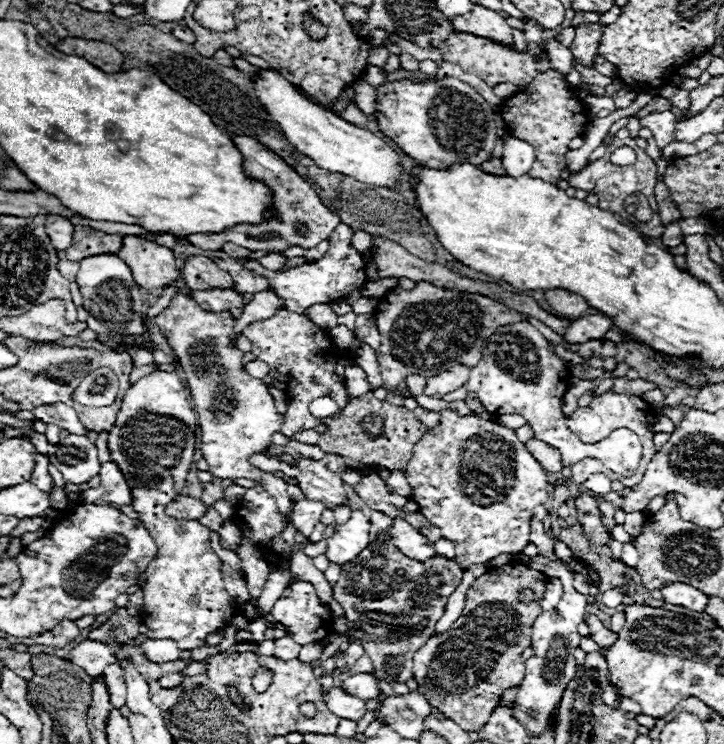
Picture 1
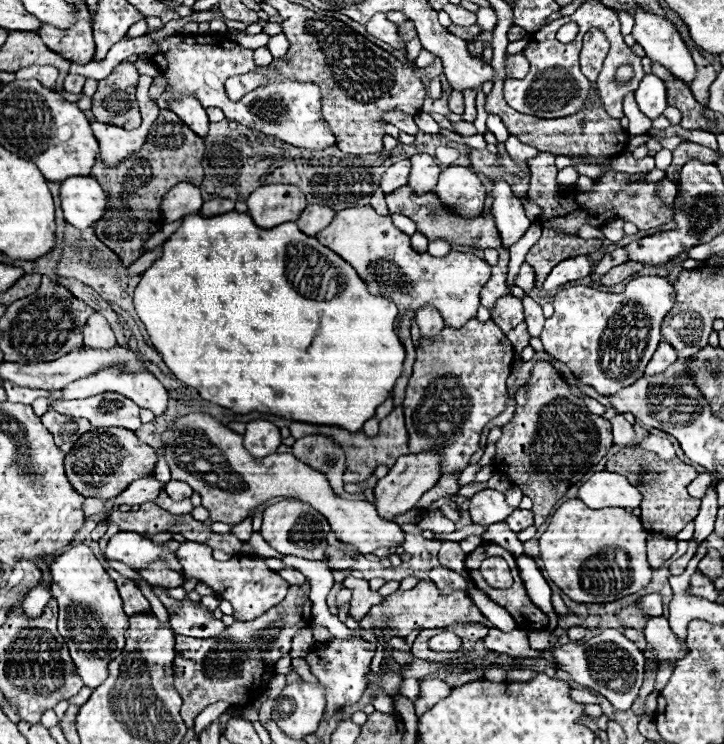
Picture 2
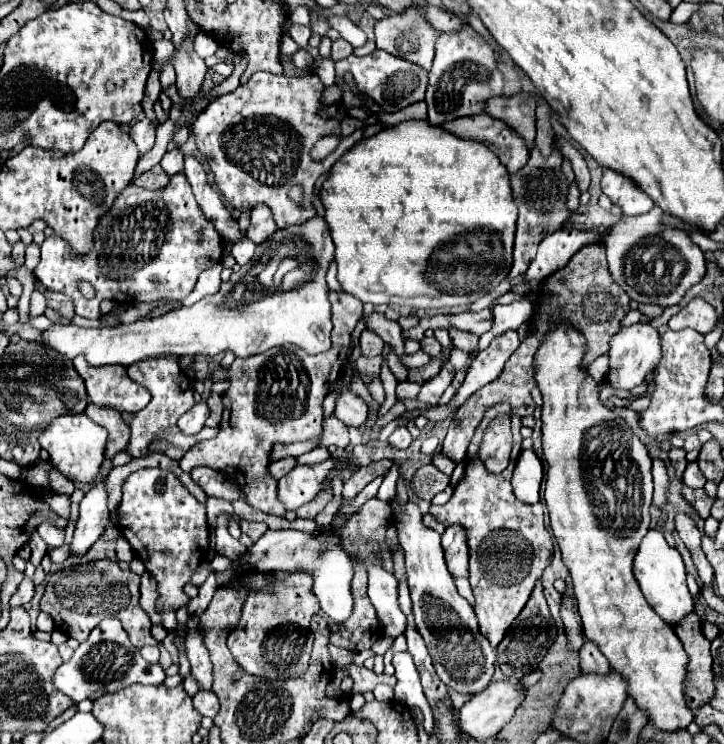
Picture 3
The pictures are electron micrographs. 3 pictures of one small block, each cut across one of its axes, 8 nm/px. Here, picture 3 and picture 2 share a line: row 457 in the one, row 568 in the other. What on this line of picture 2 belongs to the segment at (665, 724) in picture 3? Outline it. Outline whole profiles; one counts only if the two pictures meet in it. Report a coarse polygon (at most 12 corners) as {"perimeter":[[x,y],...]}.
{"perimeter":[[560,504],[540,536],[572,600],[614,602],[652,574],[624,508]]}

